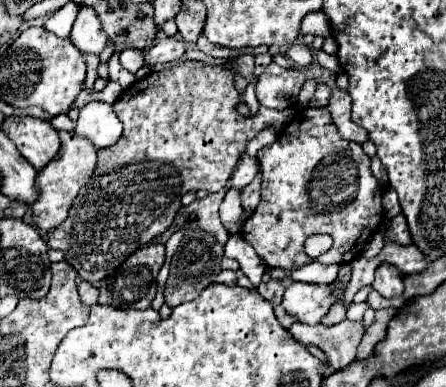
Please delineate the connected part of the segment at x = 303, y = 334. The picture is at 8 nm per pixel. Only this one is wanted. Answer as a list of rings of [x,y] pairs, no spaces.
[[[363,318],[361,320],[343,320],[341,324],[335,326],[307,326],[307,324],[293,324],[289,328],[291,336],[301,342],[301,344],[315,344],[319,346],[331,364],[333,370],[341,370],[355,362],[357,356],[357,346],[363,338],[365,326]]]

